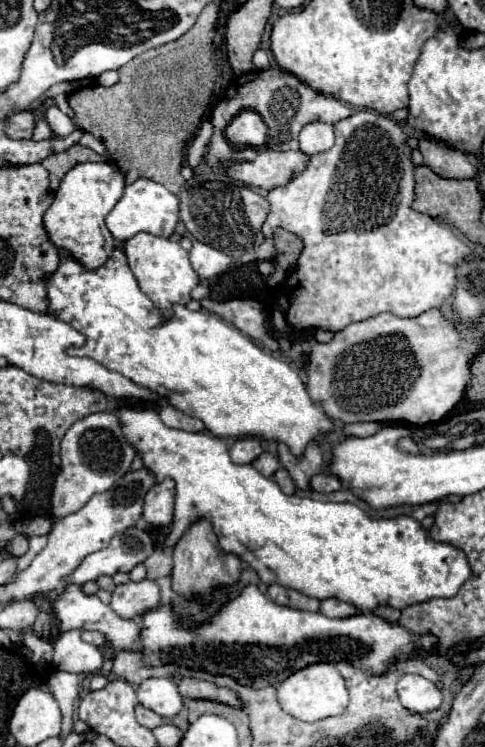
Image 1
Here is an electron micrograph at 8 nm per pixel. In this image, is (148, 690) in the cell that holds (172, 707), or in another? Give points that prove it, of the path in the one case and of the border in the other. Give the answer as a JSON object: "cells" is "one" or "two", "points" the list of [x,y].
{"cells":"one","points":[[164,692]]}

